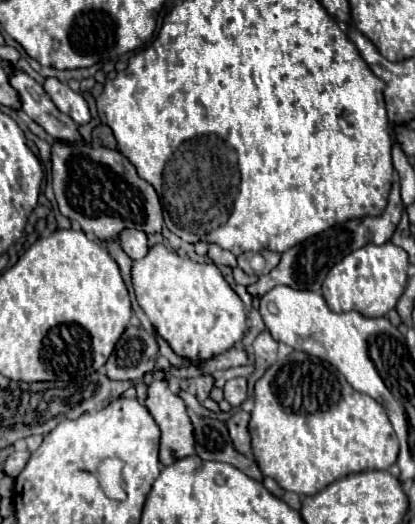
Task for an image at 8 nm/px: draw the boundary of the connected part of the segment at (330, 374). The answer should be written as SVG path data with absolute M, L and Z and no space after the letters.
M303 351L275 361L255 383L249 435L261 473L299 495L313 495L351 473L389 469L397 461L397 435L383 407L357 393L331 363Z

